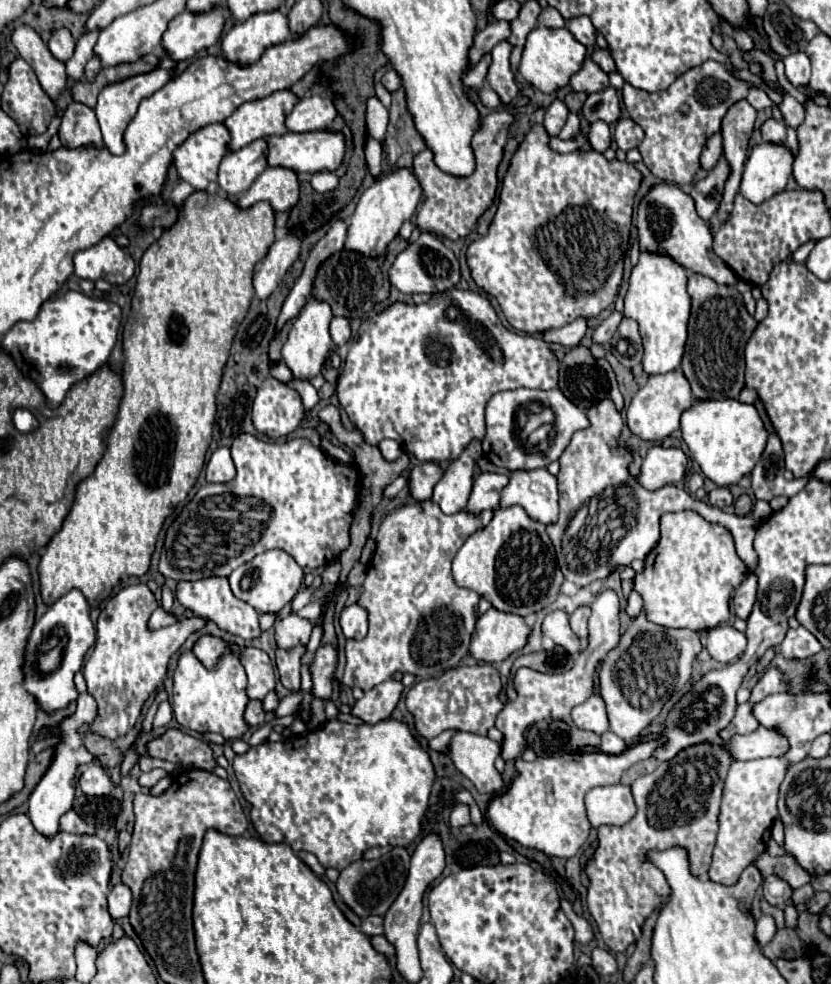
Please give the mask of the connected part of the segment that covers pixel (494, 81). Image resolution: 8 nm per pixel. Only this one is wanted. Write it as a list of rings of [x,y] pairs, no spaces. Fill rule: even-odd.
[[[501,41],[499,45],[495,45],[495,49],[491,51],[491,65],[487,73],[487,83],[499,95],[501,105],[505,107],[519,93],[519,87],[513,79],[513,71],[509,69],[509,53],[511,53],[511,45],[507,41]]]

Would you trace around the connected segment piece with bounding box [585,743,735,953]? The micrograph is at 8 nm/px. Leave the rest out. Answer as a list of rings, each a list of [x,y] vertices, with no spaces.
[[[699,743],[679,751],[671,761],[661,761],[649,775],[639,777],[631,789],[637,815],[623,827],[599,827],[599,845],[593,859],[585,865],[589,877],[587,907],[613,953],[625,951],[641,937],[643,921],[667,901],[671,887],[661,869],[651,865],[647,851],[671,847],[687,849],[691,873],[707,879],[711,851],[717,837],[717,817],[723,797],[727,769],[735,759],[723,745]]]

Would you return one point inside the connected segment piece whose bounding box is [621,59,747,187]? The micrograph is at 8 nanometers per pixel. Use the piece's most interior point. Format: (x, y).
(676, 121)

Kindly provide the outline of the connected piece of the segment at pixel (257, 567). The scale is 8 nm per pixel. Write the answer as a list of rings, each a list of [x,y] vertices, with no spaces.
[[[273,549],[257,555],[253,561],[241,565],[229,575],[229,585],[237,599],[243,599],[259,613],[277,613],[297,595],[303,583],[303,569],[281,549]]]

